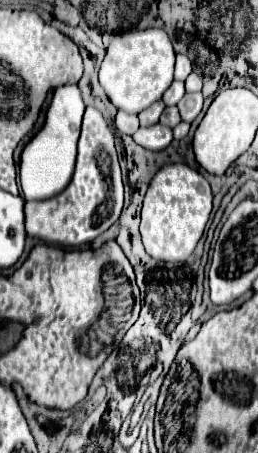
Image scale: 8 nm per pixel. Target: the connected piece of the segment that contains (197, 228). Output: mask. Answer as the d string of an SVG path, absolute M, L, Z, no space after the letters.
M168 163L152 177L142 205L140 235L146 253L164 263L178 263L190 257L200 241L212 211L210 183L186 163Z

